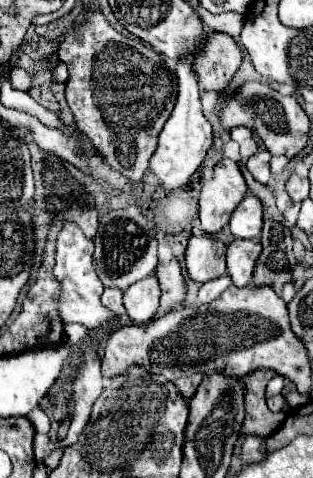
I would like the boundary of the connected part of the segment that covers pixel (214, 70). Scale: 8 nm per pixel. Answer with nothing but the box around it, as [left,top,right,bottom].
[194,33,242,93]

